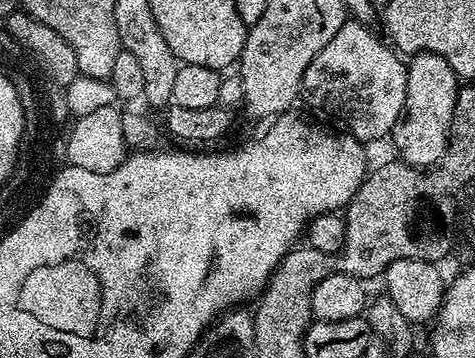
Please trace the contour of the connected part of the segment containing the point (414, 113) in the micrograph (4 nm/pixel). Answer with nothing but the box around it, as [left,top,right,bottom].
[391,53,459,167]

